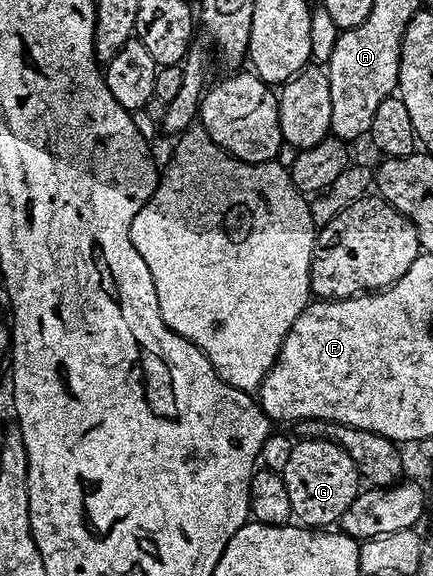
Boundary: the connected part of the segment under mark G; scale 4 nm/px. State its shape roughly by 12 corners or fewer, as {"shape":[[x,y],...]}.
{"shape":[[293,443],[281,472],[292,515],[330,528],[360,493],[343,446]]}

